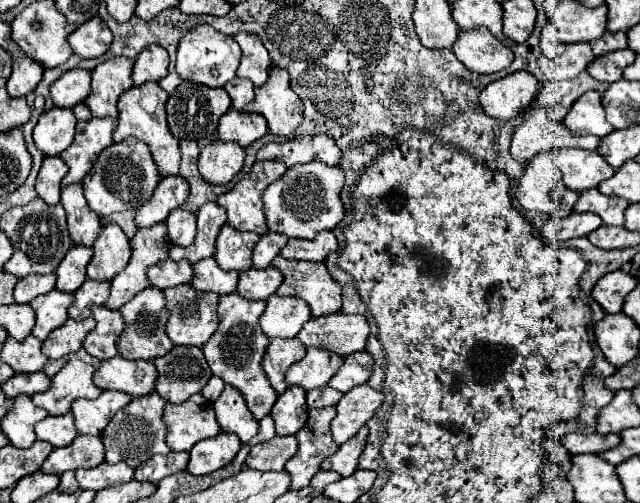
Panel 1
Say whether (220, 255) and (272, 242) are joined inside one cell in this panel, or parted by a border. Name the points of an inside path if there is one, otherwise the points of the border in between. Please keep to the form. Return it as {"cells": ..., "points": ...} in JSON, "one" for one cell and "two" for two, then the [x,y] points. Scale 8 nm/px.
{"cells":"two","points":[[252,267],[253,250],[255,244],[260,240],[260,237]]}

